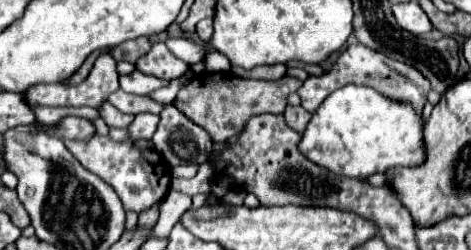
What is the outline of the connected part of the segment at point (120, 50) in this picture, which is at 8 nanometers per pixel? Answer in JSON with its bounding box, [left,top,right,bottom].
[109,37,151,63]

